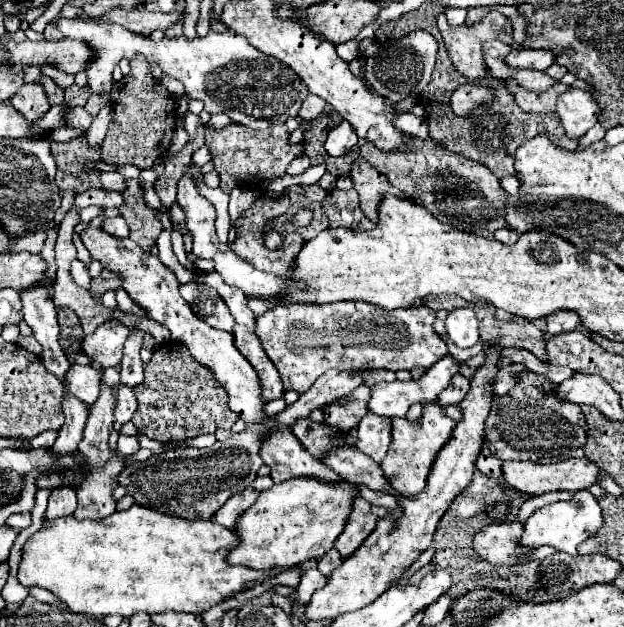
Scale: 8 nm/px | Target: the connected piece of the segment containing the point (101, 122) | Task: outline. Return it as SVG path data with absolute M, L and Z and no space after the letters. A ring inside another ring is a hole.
M109 102L109 104L105 104L105 106L99 110L99 114L93 118L93 124L89 126L89 130L87 130L87 134L85 134L91 150L99 150L99 148L101 148L101 142L105 140L107 124L111 122L111 118L113 118L113 106L111 106L111 102Z

